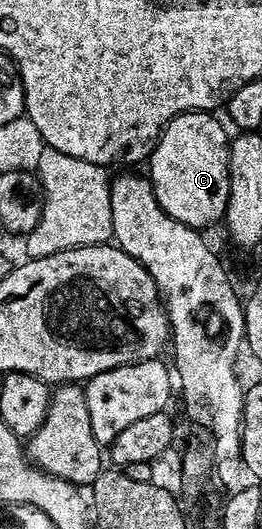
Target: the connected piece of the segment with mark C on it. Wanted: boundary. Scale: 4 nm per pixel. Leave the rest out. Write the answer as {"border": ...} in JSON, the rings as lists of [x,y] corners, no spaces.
{"border":[[[209,111],[181,113],[174,117],[161,131],[152,153],[147,158],[147,176],[153,183],[153,190],[167,215],[179,219],[179,223],[187,223],[193,229],[204,230],[204,225],[213,225],[222,220],[227,207],[229,194],[229,142],[230,134],[225,134],[226,126],[213,118]]]}

